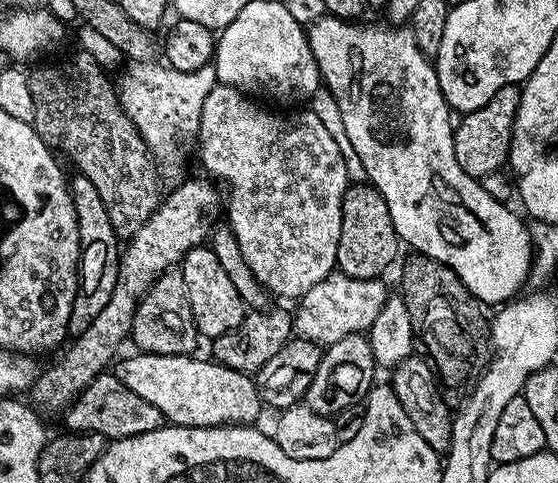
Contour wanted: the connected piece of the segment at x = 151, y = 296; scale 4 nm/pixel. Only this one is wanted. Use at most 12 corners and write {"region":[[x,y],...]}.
{"region":[[179,270],[138,300],[140,351],[188,356],[199,333]]}

